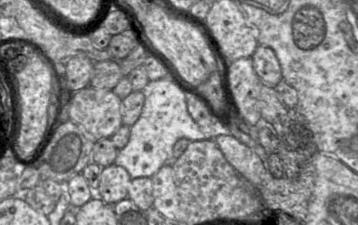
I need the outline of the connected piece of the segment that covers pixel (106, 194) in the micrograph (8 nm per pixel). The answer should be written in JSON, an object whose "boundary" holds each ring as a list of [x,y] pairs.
{"boundary":[[[115,164],[103,167],[97,195],[105,203],[114,205],[128,197],[131,177],[128,171]]]}

